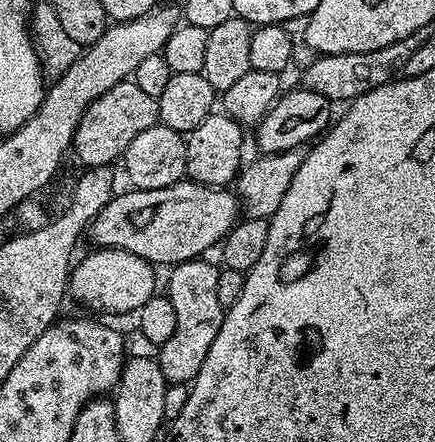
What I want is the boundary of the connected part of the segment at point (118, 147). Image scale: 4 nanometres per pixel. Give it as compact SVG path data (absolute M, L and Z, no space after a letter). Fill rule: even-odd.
M125 81L114 85L102 97L98 97L86 109L82 121L78 121L76 132L72 138L71 150L76 151L78 158L84 162L85 168L106 167L123 156L124 150L143 133L145 129L157 126L160 117L160 105L157 99L150 97L142 89L138 89L135 81Z

